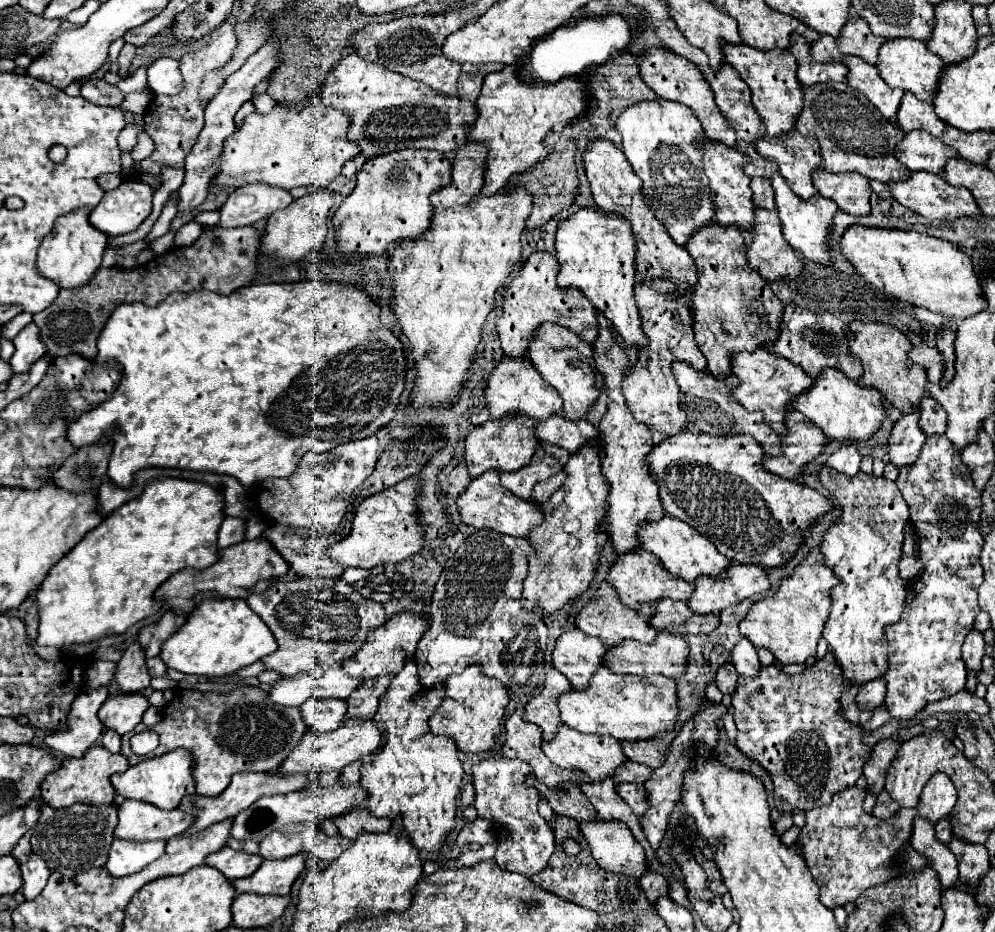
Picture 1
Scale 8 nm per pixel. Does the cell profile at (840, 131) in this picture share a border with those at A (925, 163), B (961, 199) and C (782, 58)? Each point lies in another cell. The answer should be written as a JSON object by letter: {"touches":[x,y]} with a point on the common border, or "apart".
{"A":{"touches":[899,159]},"B":{"touches":[900,179]},"C":{"touches":[801,108]}}

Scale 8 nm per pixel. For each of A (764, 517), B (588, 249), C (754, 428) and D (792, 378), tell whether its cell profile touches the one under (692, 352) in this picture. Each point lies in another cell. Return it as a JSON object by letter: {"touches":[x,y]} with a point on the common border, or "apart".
{"A":{"touches":[674,434]},"B":{"touches":[639,315]},"C":{"touches":[678,385]},"D":"apart"}

